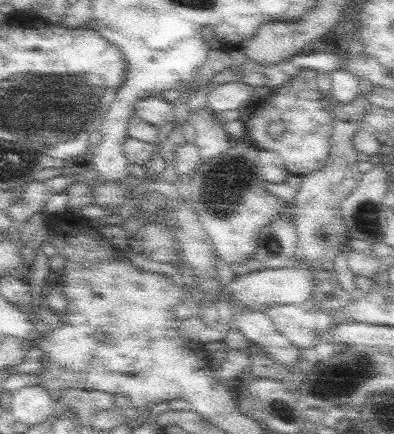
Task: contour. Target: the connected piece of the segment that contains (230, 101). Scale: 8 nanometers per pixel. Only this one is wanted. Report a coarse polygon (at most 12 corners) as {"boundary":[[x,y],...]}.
{"boundary":[[243,81],[217,85],[208,107],[218,116],[243,110],[262,92]]}

